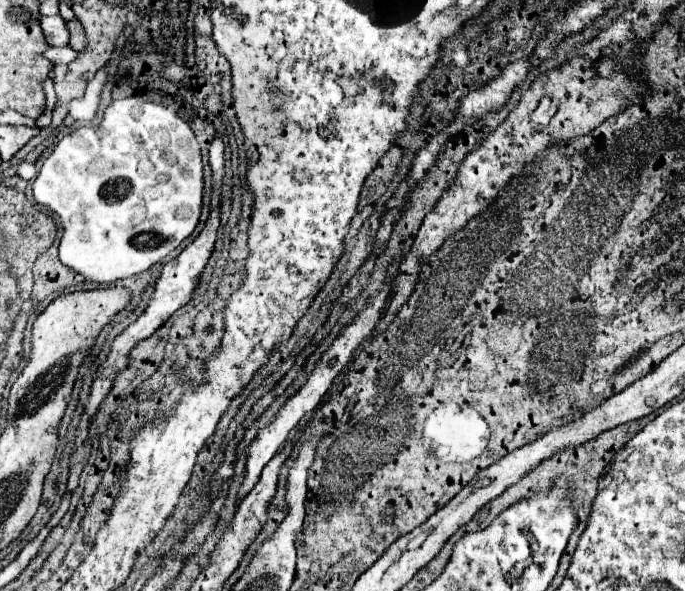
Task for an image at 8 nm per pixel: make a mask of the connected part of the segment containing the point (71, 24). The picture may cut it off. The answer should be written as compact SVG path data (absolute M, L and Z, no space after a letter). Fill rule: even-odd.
M72 19L72 21L68 21L66 25L68 25L68 31L70 31L70 47L72 47L74 51L84 49L84 47L86 47L86 35L84 35L84 29L82 29L80 21Z

